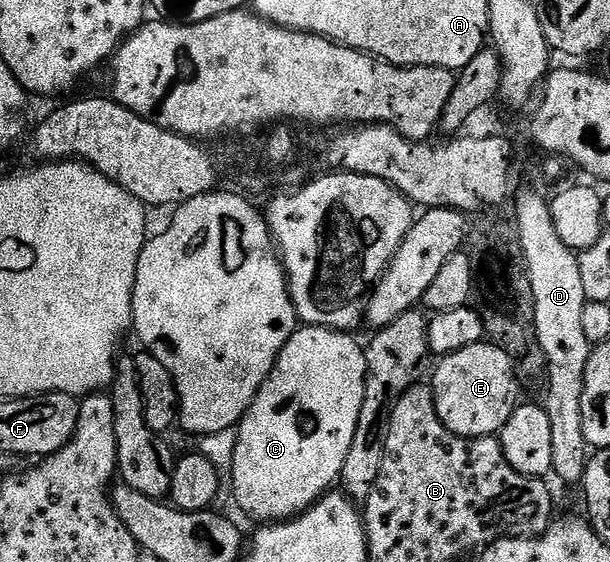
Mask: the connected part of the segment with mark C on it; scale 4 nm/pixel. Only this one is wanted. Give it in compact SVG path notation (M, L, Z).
M300 325L295 331L295 335L288 340L285 348L277 356L273 372L261 384L253 404L247 409L247 415L237 427L239 439L237 440L237 452L233 456L233 464L229 471L231 477L231 490L235 493L235 502L251 518L256 518L256 523L270 524L281 522L288 518L293 518L297 514L314 506L324 494L332 489L331 486L340 481L345 456L349 456L349 448L353 448L353 436L357 432L357 420L361 416L361 404L365 400L365 384L367 383L367 356L364 347L359 346L354 333L345 330L330 330L320 326Z

